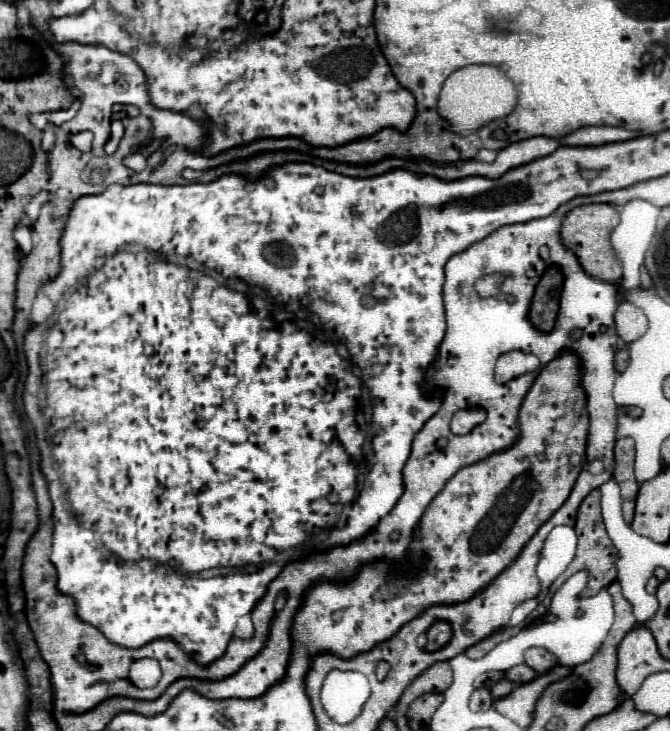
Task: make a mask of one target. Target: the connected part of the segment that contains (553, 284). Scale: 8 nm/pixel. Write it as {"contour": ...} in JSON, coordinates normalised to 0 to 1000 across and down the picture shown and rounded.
{"contour":[[[819,364],[801,389],[799,408],[793,416],[793,440],[799,449],[810,454],[825,451],[837,397],[840,397],[840,372],[834,369],[834,364]]]}

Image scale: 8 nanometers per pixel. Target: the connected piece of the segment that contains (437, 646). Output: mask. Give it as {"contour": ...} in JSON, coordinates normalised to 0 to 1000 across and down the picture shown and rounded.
{"contour":[[[649,851],[649,854],[637,862],[634,889],[637,889],[637,892],[658,889],[670,876],[673,876],[673,856],[670,856],[667,851]]]}

